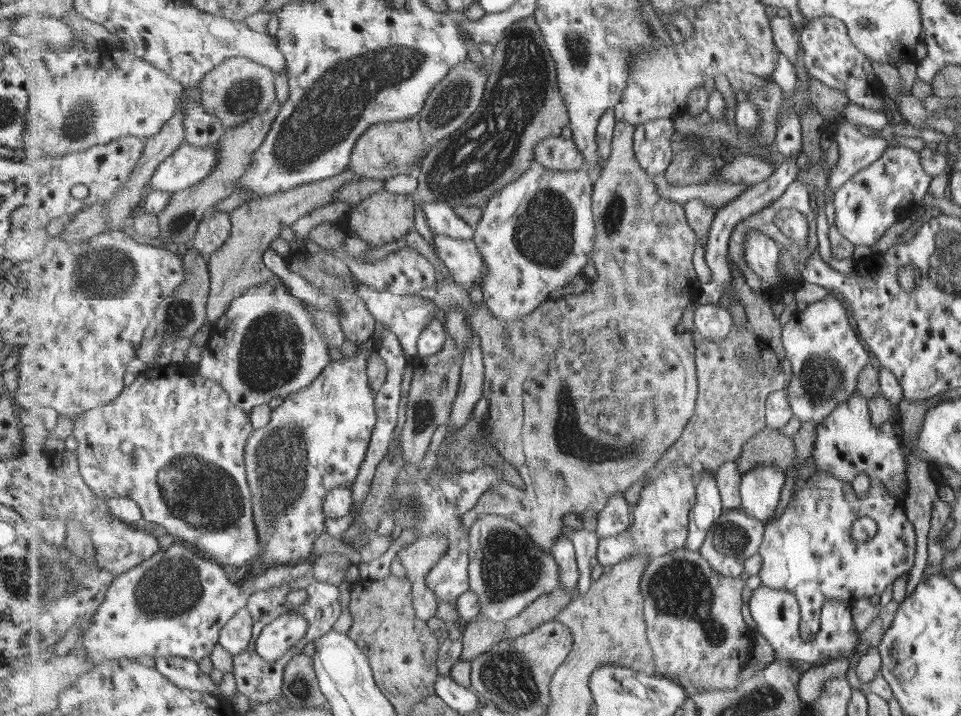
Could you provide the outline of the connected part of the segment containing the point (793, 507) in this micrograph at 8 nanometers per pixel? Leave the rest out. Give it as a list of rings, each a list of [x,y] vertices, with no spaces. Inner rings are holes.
[[[816,470],[795,492],[783,514],[765,525],[764,540],[759,552],[763,557],[759,577],[764,586],[787,590],[798,599],[802,610],[800,634],[807,641],[815,639],[819,633],[823,607],[830,601],[840,601],[854,606],[861,598],[870,599],[873,594],[881,594],[889,582],[893,582],[899,574],[911,568],[913,550],[915,536],[911,523],[905,520],[903,510],[897,508],[897,498],[879,480],[871,482],[867,494],[857,497],[851,482],[843,482],[823,470]],[[861,517],[871,517],[877,524],[877,532],[873,538],[863,543],[853,539],[851,535],[853,524]]]

